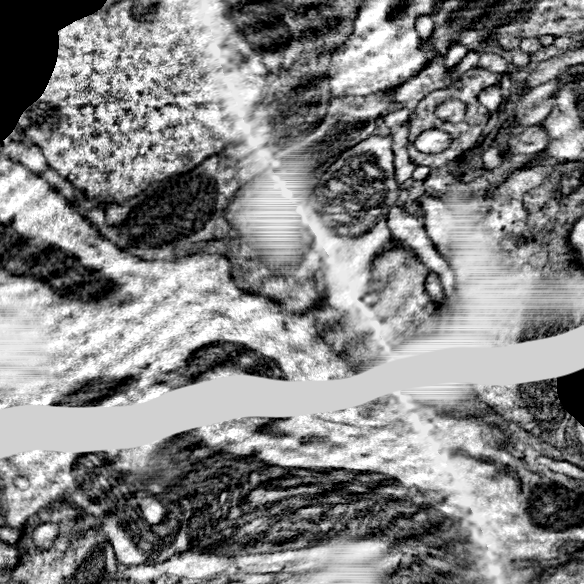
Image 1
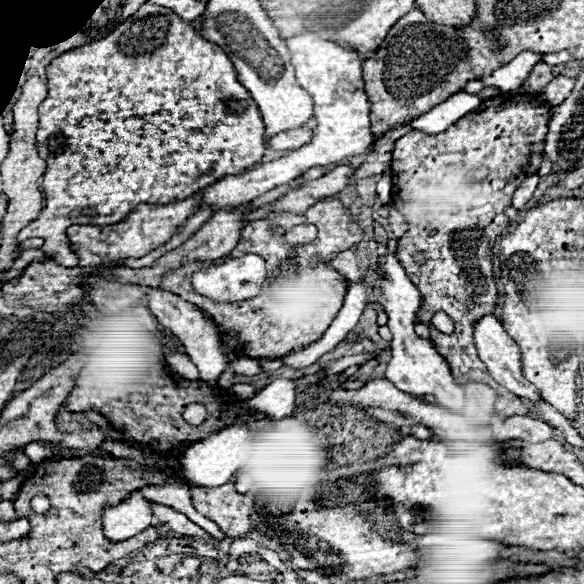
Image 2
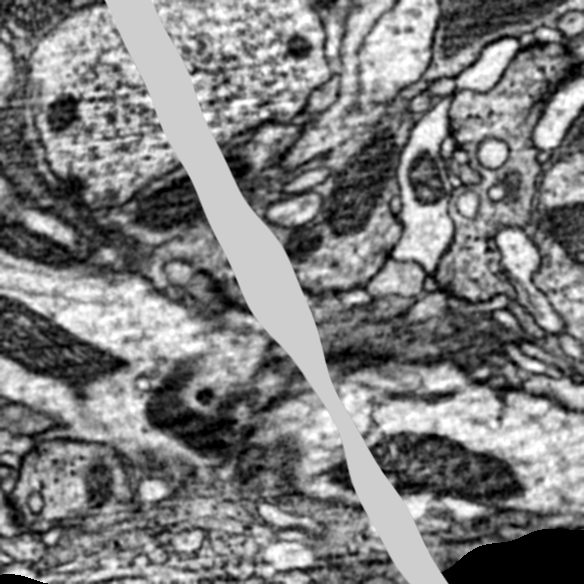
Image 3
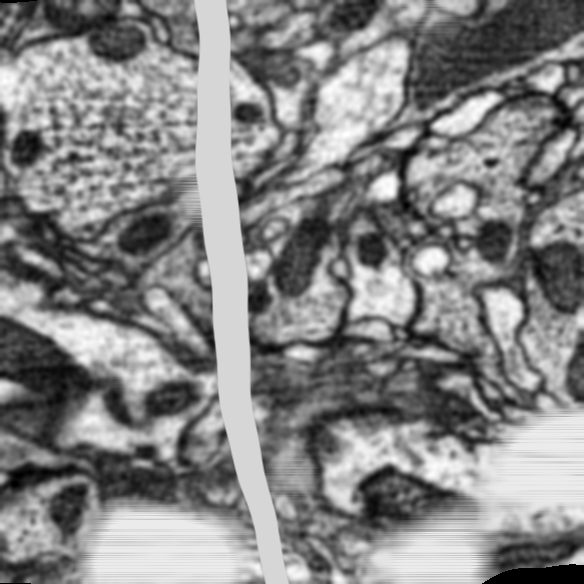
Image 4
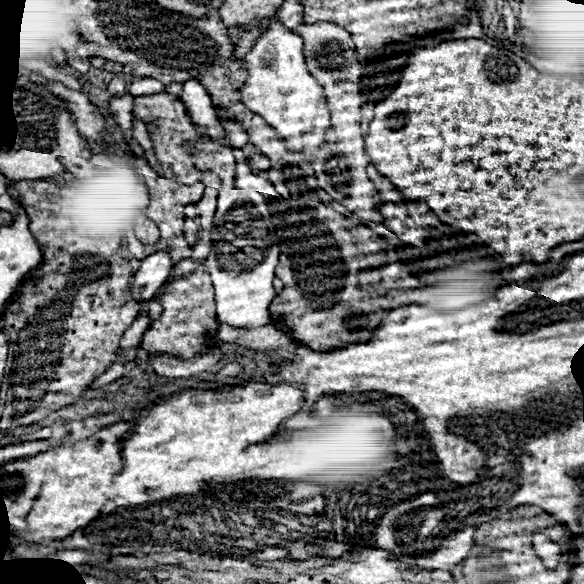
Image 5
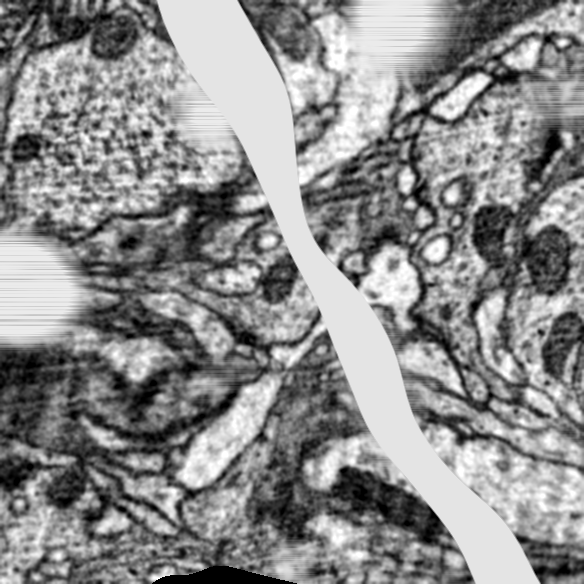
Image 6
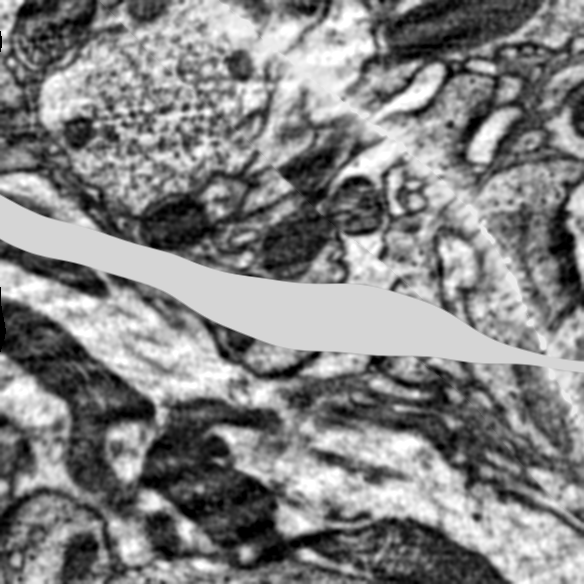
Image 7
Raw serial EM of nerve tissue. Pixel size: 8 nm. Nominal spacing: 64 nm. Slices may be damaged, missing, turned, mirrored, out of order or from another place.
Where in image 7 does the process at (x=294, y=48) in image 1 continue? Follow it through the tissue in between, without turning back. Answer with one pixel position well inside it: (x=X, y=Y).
(x=301, y=0)

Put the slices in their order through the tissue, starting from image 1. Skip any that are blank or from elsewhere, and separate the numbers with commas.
1, 5, 7, 3, 4, 6, 2

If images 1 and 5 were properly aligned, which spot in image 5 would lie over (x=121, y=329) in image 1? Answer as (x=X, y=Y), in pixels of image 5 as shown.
(x=470, y=372)

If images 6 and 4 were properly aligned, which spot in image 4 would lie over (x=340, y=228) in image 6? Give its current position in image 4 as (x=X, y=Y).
(x=324, y=229)

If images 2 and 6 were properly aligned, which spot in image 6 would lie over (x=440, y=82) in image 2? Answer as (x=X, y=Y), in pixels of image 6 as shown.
(x=454, y=62)

